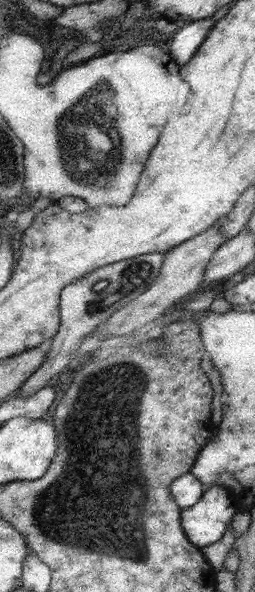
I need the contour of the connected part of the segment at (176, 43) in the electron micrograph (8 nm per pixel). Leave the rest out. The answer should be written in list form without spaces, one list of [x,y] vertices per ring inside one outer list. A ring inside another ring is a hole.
[[[205,18],[197,23],[191,22],[187,27],[180,26],[169,49],[172,56],[181,62],[181,65],[191,60],[215,23],[213,18]]]

